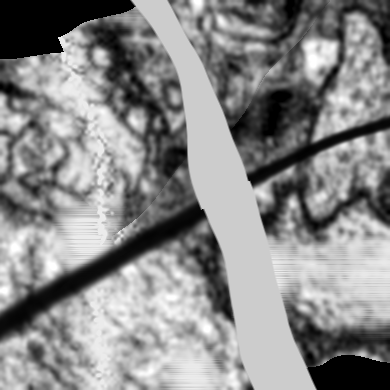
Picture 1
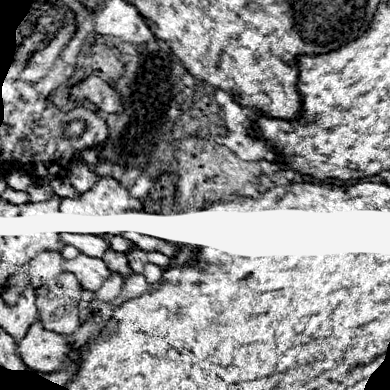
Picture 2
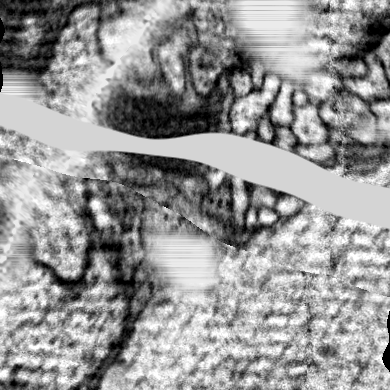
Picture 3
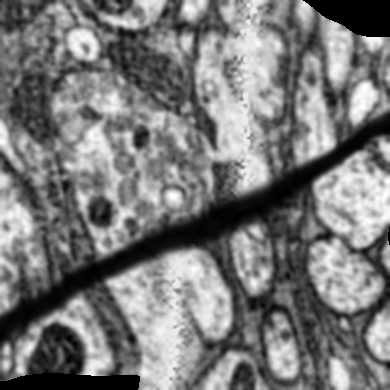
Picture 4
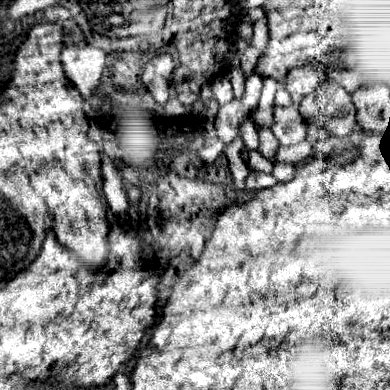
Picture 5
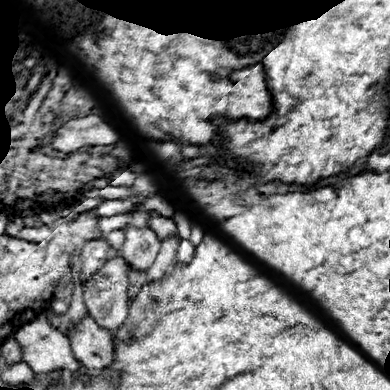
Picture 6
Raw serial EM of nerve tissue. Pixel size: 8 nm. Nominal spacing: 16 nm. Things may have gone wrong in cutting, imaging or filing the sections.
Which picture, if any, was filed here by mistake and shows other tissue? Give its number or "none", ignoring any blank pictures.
4

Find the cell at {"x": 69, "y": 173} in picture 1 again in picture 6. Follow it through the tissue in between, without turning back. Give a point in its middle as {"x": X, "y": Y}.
{"x": 142, "y": 246}

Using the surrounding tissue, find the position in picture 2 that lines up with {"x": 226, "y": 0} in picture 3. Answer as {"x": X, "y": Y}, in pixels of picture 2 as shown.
{"x": 11, "y": 125}

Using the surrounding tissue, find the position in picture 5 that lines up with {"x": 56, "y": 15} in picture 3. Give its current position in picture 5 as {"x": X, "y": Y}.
{"x": 16, "y": 28}

